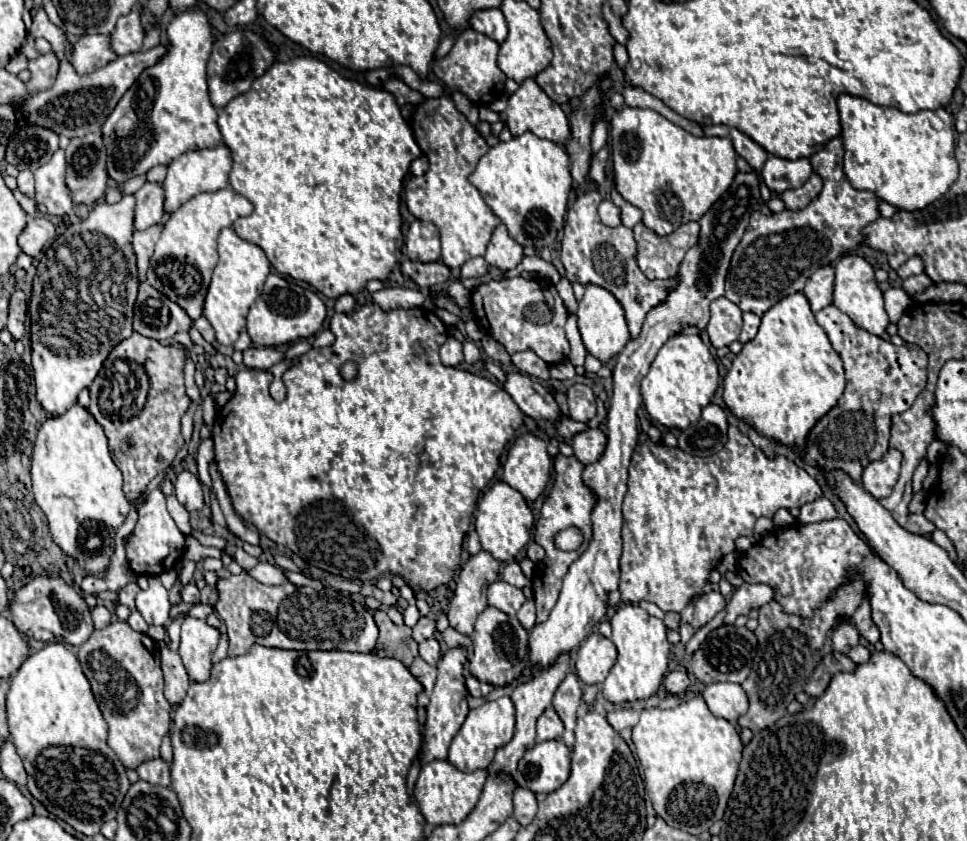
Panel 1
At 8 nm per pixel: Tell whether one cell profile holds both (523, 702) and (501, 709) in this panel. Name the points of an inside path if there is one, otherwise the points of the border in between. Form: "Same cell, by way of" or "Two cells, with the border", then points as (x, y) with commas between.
Two cells, with the border (487, 770), (493, 762), (493, 755), (496, 755), (496, 752), (502, 746), (505, 746), (505, 743), (512, 741), (515, 732), (515, 708), (509, 696)

